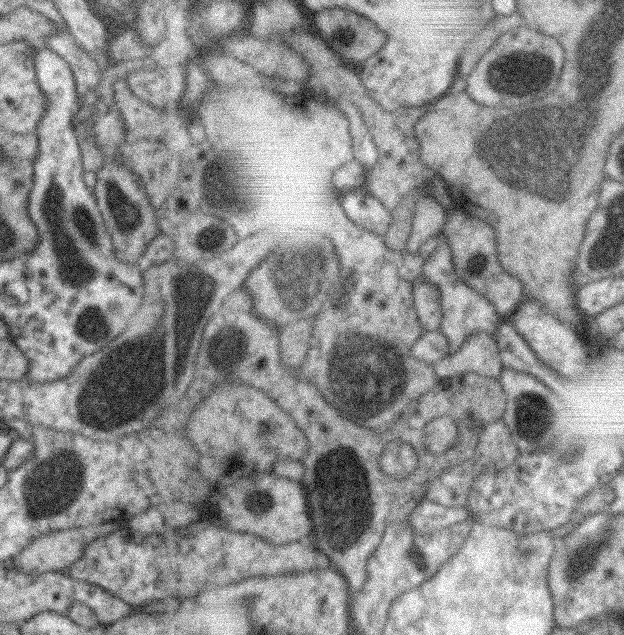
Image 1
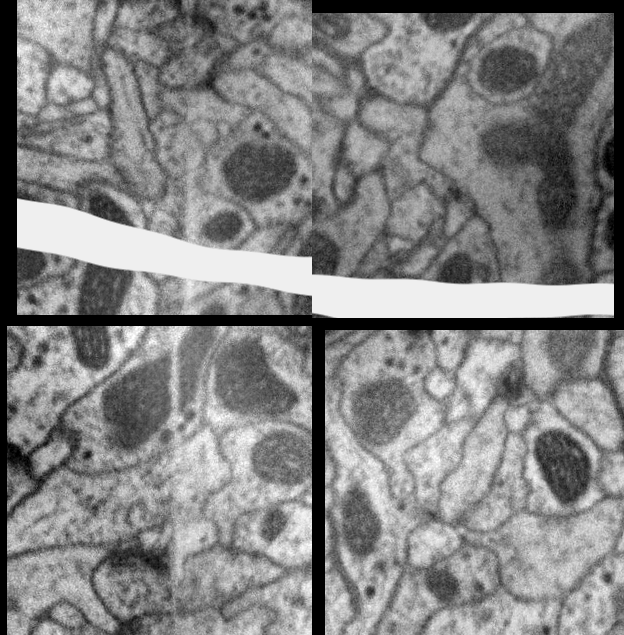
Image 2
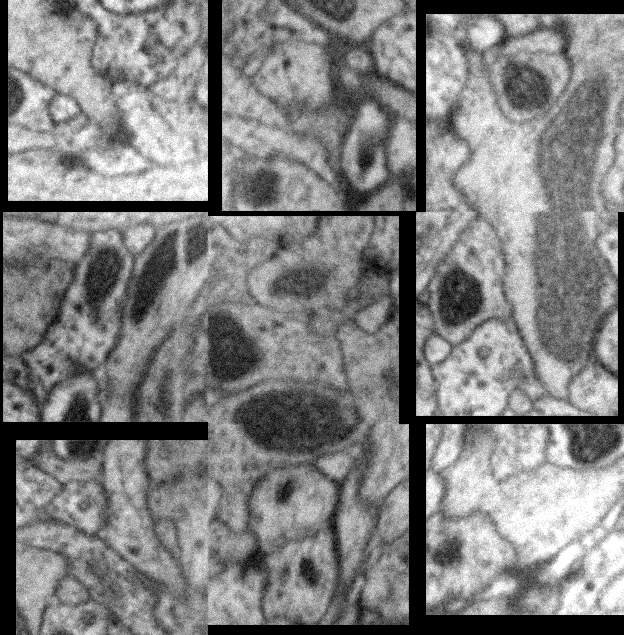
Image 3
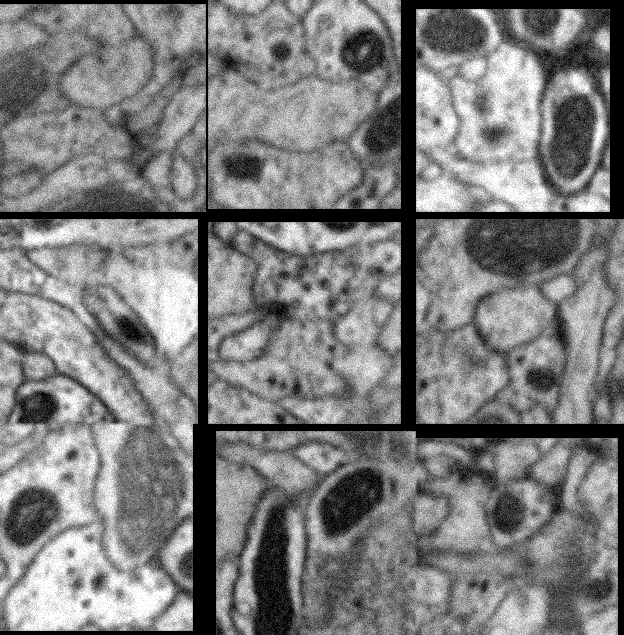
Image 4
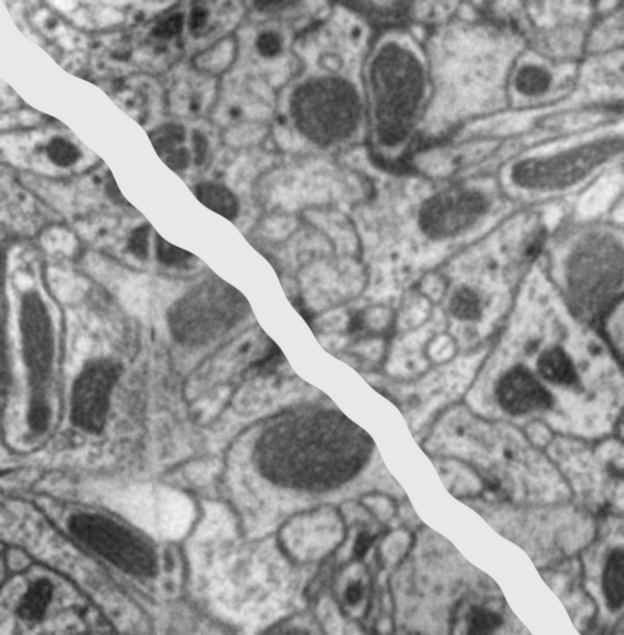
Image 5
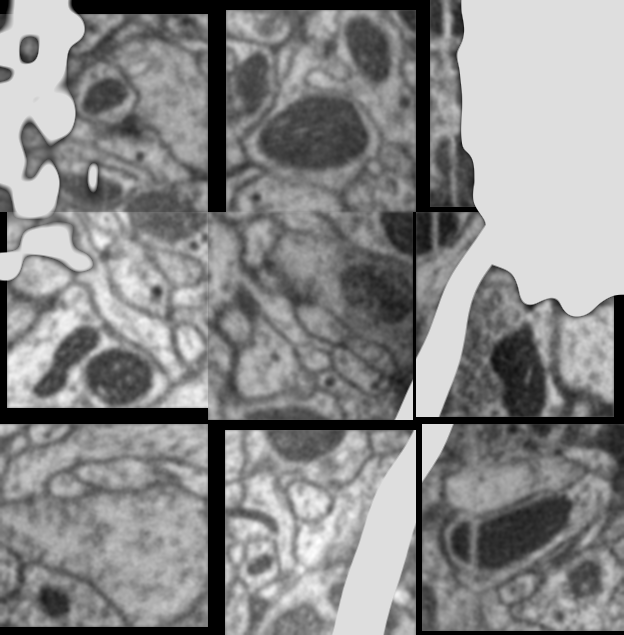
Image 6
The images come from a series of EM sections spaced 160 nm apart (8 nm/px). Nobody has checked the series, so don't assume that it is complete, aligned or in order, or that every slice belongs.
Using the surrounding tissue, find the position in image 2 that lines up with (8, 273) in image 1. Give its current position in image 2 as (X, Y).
(21, 295)

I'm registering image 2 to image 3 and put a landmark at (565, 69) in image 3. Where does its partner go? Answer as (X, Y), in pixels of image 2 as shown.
(545, 50)

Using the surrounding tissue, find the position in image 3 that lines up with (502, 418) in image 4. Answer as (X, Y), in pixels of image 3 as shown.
(290, 619)

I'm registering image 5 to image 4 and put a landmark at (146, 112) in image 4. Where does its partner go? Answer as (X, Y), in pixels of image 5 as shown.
(369, 311)

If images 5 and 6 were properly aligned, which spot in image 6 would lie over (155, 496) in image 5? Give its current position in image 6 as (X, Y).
(474, 479)

